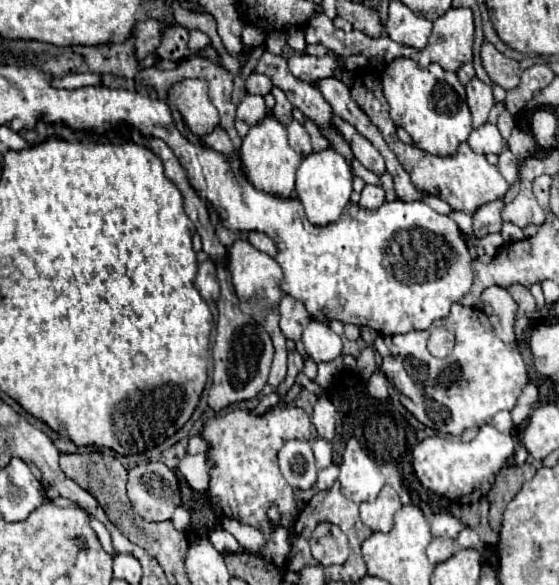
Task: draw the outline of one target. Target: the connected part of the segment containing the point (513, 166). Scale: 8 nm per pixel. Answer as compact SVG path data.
M504 150L504 152L500 154L498 170L500 170L500 174L504 176L504 180L512 186L512 184L516 182L516 178L518 178L518 160L516 160L516 156L514 156L512 152Z

